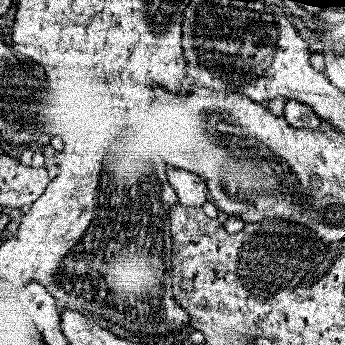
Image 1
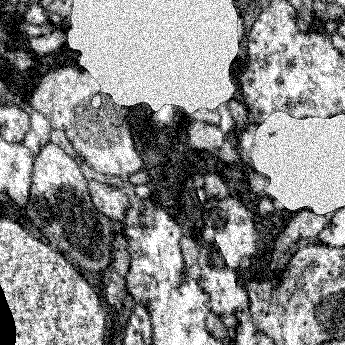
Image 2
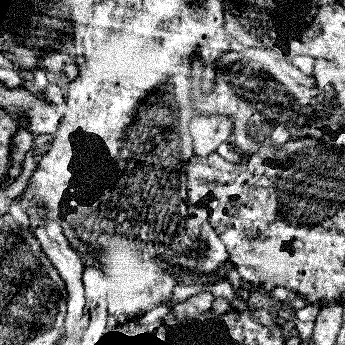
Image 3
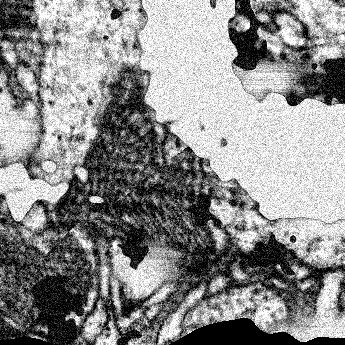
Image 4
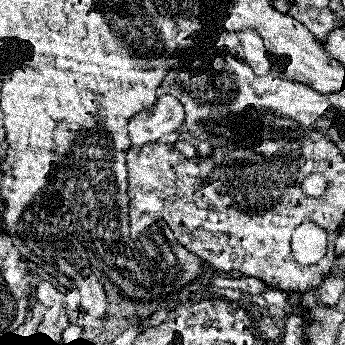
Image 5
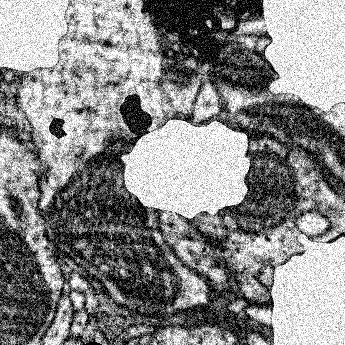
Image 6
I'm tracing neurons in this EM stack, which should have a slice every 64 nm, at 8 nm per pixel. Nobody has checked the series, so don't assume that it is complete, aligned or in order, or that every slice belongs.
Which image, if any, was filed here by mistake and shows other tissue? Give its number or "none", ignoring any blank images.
2

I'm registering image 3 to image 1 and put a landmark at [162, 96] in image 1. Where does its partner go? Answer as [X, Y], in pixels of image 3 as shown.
[197, 45]

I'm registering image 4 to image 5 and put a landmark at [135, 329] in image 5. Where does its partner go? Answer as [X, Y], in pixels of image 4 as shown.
[182, 306]

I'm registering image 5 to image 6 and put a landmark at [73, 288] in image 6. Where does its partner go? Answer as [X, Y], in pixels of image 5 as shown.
[42, 299]

